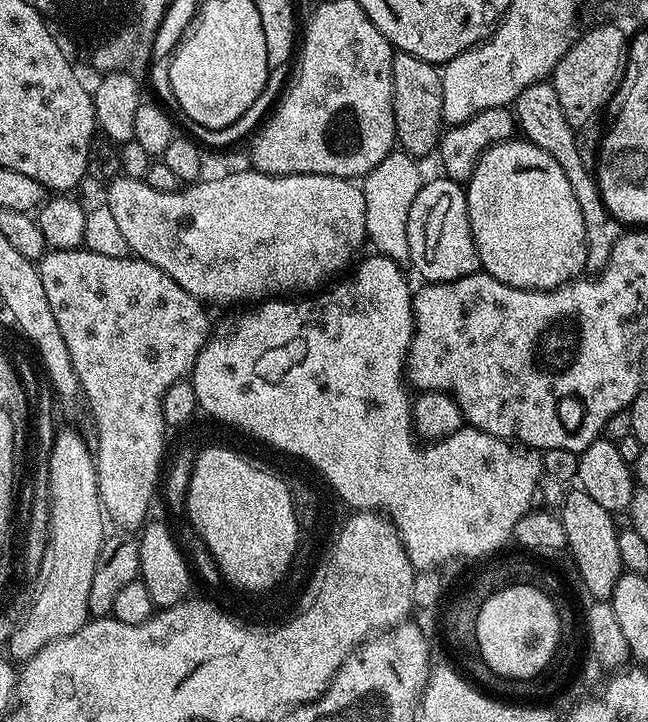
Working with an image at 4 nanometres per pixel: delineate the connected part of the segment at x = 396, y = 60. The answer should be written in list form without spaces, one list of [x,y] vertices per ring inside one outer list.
[[[409,52],[392,54],[392,105],[394,126],[399,147],[413,158],[428,156],[437,151],[445,127],[442,114],[442,78],[437,65],[426,62]]]

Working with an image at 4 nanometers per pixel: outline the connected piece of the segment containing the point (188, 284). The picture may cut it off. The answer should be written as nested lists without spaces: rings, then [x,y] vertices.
[[[246,168],[244,172],[232,172],[229,176],[220,176],[217,180],[208,179],[201,179],[179,192],[159,192],[150,187],[143,179],[120,174],[107,185],[109,188],[108,200],[106,200],[106,207],[110,210],[110,214],[114,214],[118,226],[122,230],[122,235],[126,238],[129,253],[158,266],[158,270],[170,274],[170,278],[174,278],[174,282],[178,282],[178,286],[182,286],[182,290],[194,294],[201,302],[207,302],[209,305],[244,303],[247,305],[249,302],[263,302],[269,298],[288,298],[293,294],[315,293],[317,290],[323,289],[333,278],[339,277],[349,267],[348,259],[359,250],[360,243],[365,243],[368,234],[366,202],[364,201],[364,189],[359,183],[343,180],[340,176],[302,176],[299,174],[268,176],[265,172],[257,172],[250,168]]]

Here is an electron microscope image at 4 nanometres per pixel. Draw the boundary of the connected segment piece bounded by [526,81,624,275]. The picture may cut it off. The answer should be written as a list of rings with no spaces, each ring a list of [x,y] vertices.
[[[545,81],[527,87],[526,91],[532,92],[532,124],[536,124],[536,112],[540,112],[540,116],[548,116],[548,120],[544,120],[544,124],[548,124],[548,140],[544,140],[544,144],[541,144],[539,148],[546,150],[555,158],[574,190],[575,198],[578,199],[578,206],[582,212],[583,226],[586,228],[587,258],[584,267],[591,275],[599,275],[608,264],[609,256],[613,252],[618,238],[624,233],[623,225],[605,206],[595,173],[589,172],[582,158],[576,142],[576,130],[570,126],[565,114],[562,113],[557,91],[554,90],[551,83]]]

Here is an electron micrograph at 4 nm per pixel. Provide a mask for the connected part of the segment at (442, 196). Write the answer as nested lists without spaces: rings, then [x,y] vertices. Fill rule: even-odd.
[[[429,179],[420,189],[418,198],[414,198],[414,206],[410,206],[408,219],[408,260],[416,267],[421,281],[429,284],[457,280],[481,267],[472,237],[465,189],[457,181],[439,179]]]

